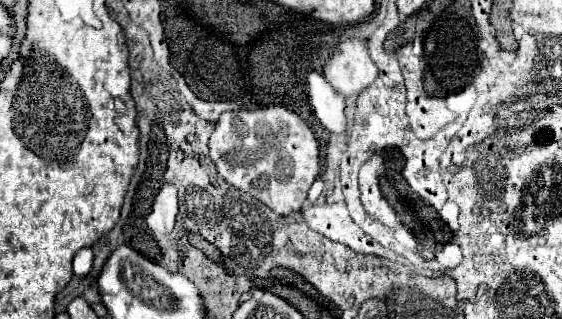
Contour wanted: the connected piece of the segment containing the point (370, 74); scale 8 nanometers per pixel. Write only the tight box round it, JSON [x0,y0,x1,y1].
[323,38,377,98]

